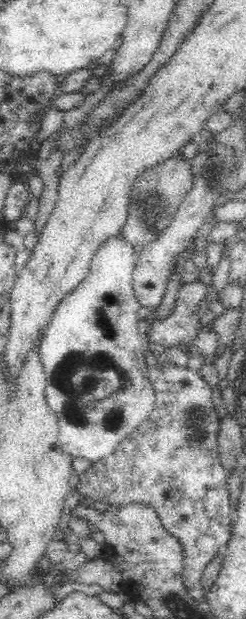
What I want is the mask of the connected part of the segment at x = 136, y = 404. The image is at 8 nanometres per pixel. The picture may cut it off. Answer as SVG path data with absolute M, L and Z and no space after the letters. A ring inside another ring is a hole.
M122 228L113 235L107 236L106 240L103 240L98 248L95 248L93 252L89 270L84 280L78 283L78 286L74 288L73 291L70 291L62 300L56 305L48 324L46 325L44 338L42 338L42 342L40 342L40 356L42 357L42 363L44 363L44 372L46 373L46 400L48 401L48 405L50 408L56 413L59 422L59 435L58 440L62 445L62 450L66 453L70 453L73 457L82 457L84 459L90 460L93 463L95 460L102 458L105 454L111 453L114 450L115 444L122 440L122 437L130 432L133 428L136 428L142 420L144 420L149 412L154 408L155 398L153 388L147 383L146 373L148 367L145 363L144 356L142 353L142 342L137 332L137 319L136 314L139 310L138 303L136 299L133 297L131 293L131 284L132 280L132 270L134 270L134 259L135 259L135 251L137 246L132 244L126 237L124 237L124 233L122 233ZM94 370L118 370L118 374L120 374L120 378L122 378L122 386L116 390L116 392L112 392L110 396L106 396L106 398L94 398L92 396L92 388L94 388L94 382L92 382L92 376L94 376Z

